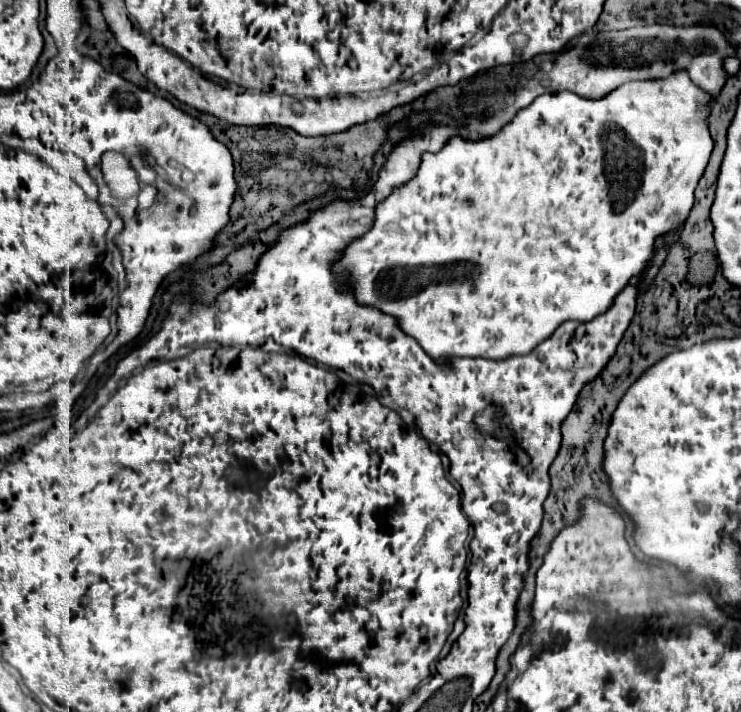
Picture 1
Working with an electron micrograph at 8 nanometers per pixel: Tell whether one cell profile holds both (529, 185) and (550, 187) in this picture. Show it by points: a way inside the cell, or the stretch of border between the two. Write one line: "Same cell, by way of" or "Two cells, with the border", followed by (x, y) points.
Same cell, by way of (549, 195), (553, 187)

